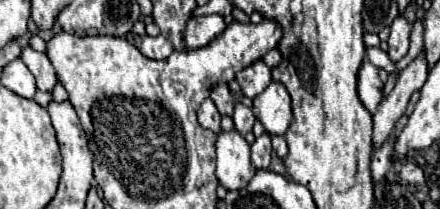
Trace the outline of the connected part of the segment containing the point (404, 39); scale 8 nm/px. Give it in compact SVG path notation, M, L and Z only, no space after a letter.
M396 17L392 23L392 33L388 37L388 57L396 63L408 53L410 43L410 25L404 17Z

